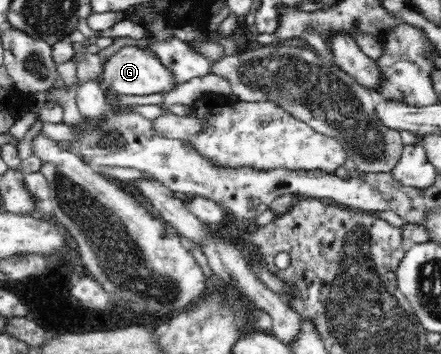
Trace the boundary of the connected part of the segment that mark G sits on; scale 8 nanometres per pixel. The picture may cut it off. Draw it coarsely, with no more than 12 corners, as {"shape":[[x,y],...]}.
{"shape":[[124,46],[99,80],[114,94],[149,96],[181,82],[156,56]]}

